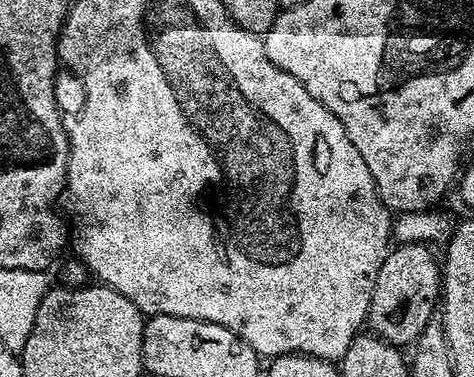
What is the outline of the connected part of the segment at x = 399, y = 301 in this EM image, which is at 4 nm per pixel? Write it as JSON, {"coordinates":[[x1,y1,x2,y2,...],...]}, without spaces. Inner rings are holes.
{"coordinates":[[424,241,393,246,386,261,382,261,382,269,378,269,366,323,371,334,395,347,404,349,407,343,408,346,415,344,422,329,426,329,428,322,437,314,442,299,442,267,438,255,431,249]]}

